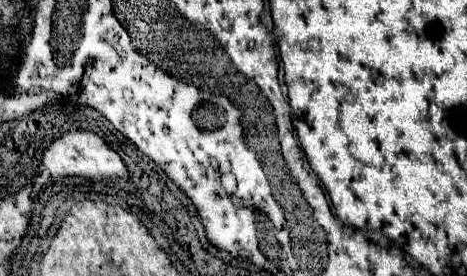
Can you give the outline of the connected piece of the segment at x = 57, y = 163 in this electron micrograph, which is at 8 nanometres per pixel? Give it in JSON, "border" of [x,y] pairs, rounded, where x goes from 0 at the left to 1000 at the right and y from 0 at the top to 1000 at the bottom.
{"border":[[[152,471],[118,500],[92,551],[92,601],[109,652],[126,652],[135,638],[182,638],[199,652],[233,645],[233,638],[272,638],[272,609],[255,572],[255,558],[203,478],[186,478],[186,471]]]}

